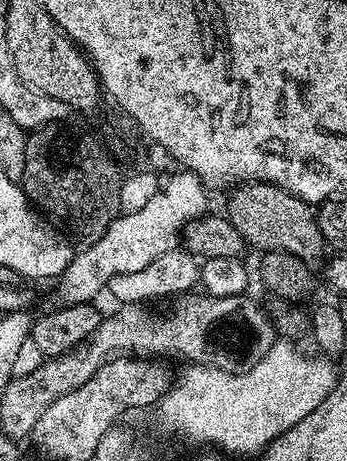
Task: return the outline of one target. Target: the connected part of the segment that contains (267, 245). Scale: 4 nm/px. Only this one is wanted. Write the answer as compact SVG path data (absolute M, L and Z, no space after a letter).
M264 181L235 184L229 193L224 215L253 248L255 245L258 251L291 253L311 267L323 264L322 252L327 252L328 246L318 226L315 206L311 202L293 197L277 185L267 185Z

